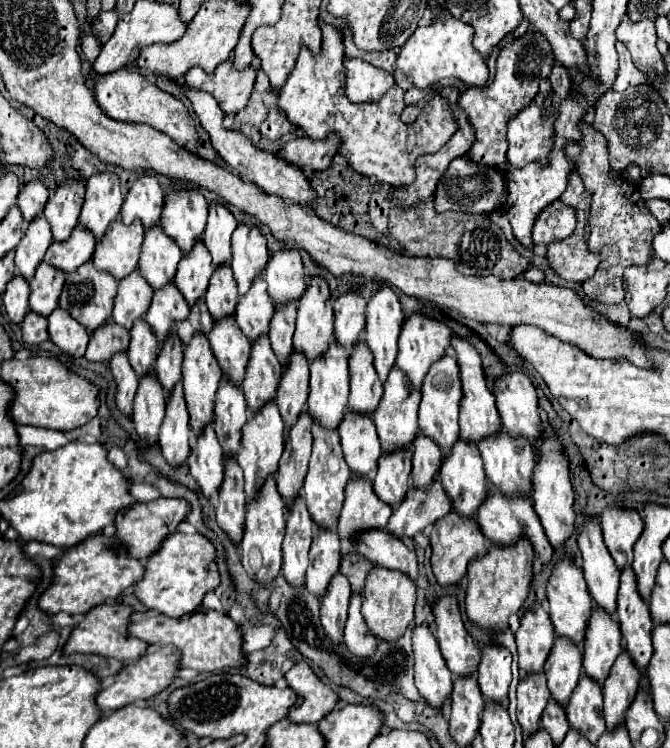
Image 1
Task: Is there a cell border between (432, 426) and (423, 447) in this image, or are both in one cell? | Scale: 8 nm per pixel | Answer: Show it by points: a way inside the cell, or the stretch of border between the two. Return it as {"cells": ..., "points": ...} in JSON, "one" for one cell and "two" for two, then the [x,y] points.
{"cells":"two","points":[[419,433],[422,433],[424,436],[427,436],[428,438],[431,438],[440,447],[442,456],[445,459]]}

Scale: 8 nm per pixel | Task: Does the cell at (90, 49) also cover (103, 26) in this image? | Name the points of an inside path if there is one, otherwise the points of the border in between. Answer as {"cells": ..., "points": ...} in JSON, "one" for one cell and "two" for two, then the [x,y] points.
{"cells":"two","points":[[89,27],[93,35],[99,40],[99,43],[101,45]]}

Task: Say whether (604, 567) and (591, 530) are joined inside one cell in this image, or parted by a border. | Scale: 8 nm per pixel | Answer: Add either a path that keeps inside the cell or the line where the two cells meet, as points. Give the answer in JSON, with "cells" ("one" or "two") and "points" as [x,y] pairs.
{"cells":"one","points":[[596,549]]}

